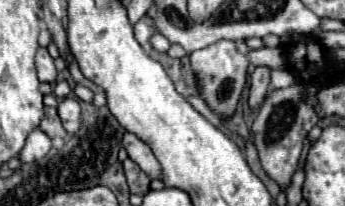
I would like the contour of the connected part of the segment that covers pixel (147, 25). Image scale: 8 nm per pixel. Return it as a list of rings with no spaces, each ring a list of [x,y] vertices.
[[[143,17],[139,23],[135,23],[135,39],[141,43],[141,47],[149,53],[151,51],[151,47],[147,47],[147,41],[149,41],[149,37],[155,33],[155,27],[153,27],[153,21],[149,19],[149,17]]]

